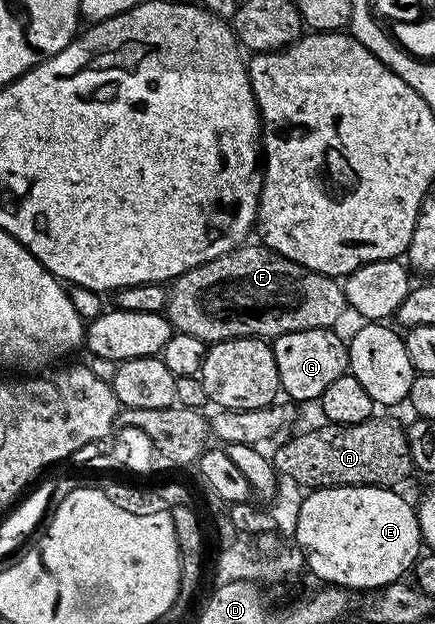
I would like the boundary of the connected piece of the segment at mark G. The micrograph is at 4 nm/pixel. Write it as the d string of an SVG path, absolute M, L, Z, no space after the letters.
M332 328L286 332L271 343L274 360L278 364L280 389L293 403L315 403L333 380L349 373L348 344L343 337L340 339L336 332Z

